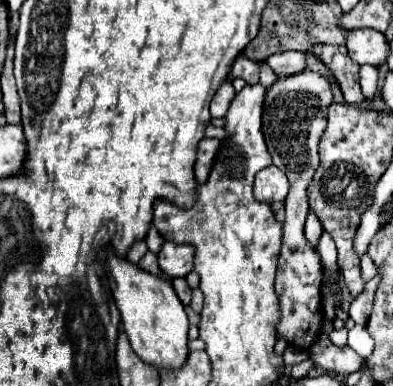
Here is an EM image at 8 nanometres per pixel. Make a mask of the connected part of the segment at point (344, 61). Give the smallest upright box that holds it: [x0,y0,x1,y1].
[308,43,364,105]

